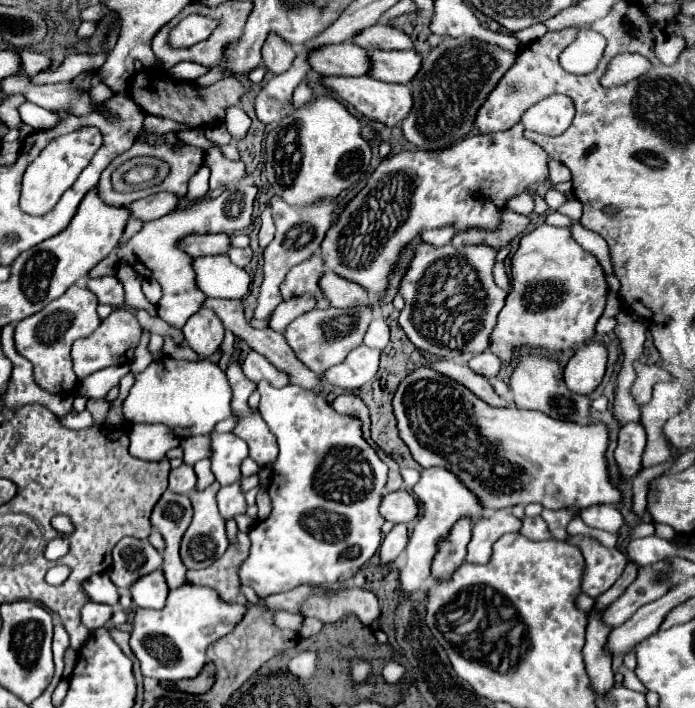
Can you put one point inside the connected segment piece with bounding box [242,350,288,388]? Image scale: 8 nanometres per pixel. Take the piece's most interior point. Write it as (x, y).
(256, 368)

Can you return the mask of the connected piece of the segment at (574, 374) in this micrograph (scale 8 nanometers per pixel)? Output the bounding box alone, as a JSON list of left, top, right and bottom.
[564,342,606,396]

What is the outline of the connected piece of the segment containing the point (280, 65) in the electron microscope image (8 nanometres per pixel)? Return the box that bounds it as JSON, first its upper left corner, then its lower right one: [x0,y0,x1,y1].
[262,34,296,74]

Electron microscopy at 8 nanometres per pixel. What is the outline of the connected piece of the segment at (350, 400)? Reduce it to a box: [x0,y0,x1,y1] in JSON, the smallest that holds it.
[332,394,372,442]

